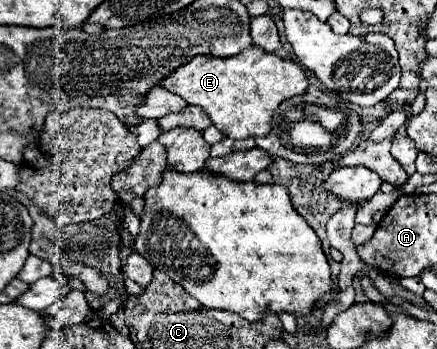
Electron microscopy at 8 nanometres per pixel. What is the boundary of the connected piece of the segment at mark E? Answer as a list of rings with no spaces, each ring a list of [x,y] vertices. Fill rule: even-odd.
[[[248,47],[236,57],[194,57],[190,63],[184,63],[170,73],[160,85],[180,95],[188,105],[204,109],[212,125],[216,125],[226,137],[246,139],[266,135],[276,107],[288,97],[304,93],[308,79],[304,69],[294,61],[284,61],[260,47]]]

